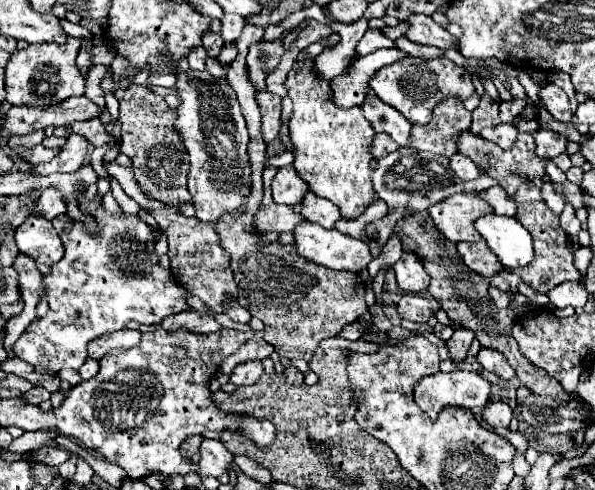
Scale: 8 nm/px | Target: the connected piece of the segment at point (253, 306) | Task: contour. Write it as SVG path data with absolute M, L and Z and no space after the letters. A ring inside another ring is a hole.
M261 134L249 136L249 146L247 146L247 156L251 162L251 188L249 188L249 212L241 210L241 212L233 212L233 216L225 216L225 220L217 220L217 224L213 224L215 232L219 232L221 238L221 248L227 250L231 254L231 270L235 274L235 282L237 282L237 302L249 310L251 316L257 316L265 322L265 340L275 346L275 350L279 352L281 358L303 358L305 362L311 362L319 340L329 338L329 336L337 336L341 332L341 328L349 322L359 320L365 312L367 312L367 302L363 298L365 294L365 280L359 274L353 272L343 272L343 270L331 270L325 268L321 264L313 264L311 260L305 260L303 256L297 254L297 250L293 246L283 246L283 244L269 244L265 246L265 250L257 248L259 236L253 234L253 214L257 212L261 198L263 198L263 170L265 170L265 148L267 144L263 142Z

